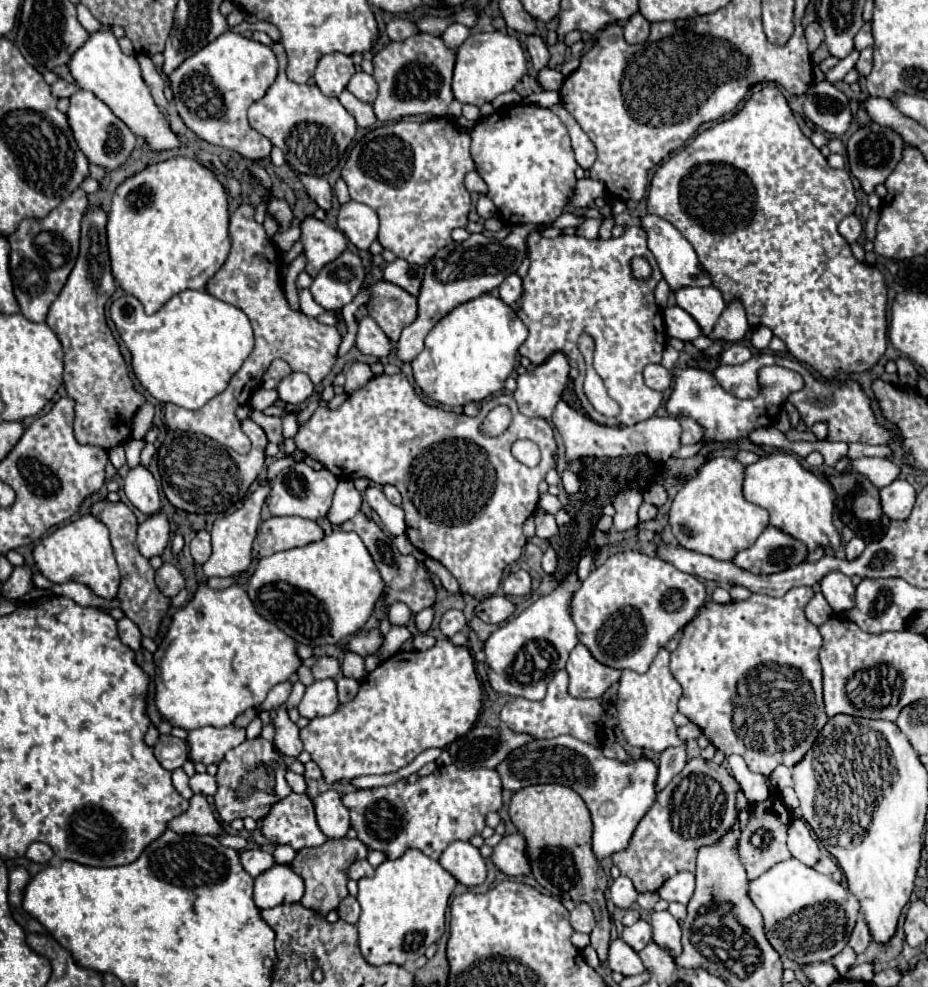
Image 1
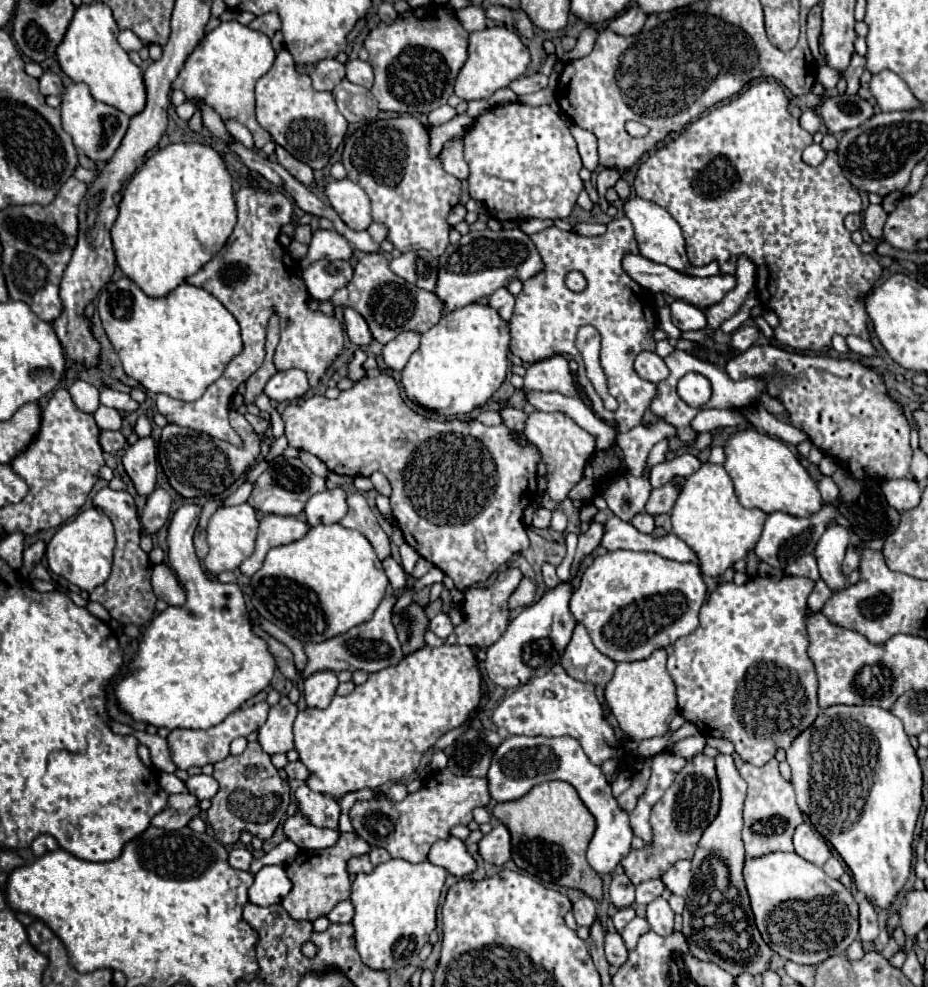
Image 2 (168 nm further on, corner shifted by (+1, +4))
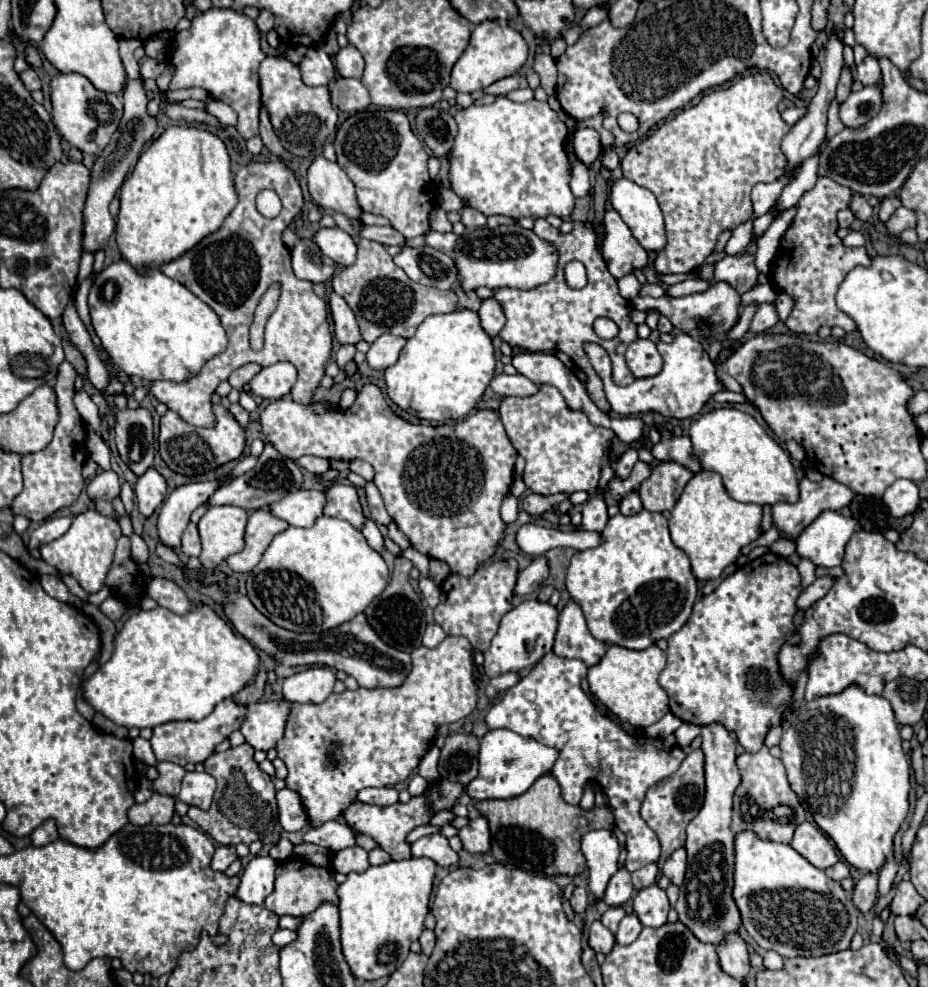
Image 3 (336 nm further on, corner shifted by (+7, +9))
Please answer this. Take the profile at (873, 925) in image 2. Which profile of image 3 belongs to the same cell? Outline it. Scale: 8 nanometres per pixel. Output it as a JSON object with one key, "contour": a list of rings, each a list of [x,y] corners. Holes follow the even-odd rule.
{"contour":[[[866,872],[854,886],[852,902],[860,912],[870,912],[878,898],[878,872]]]}

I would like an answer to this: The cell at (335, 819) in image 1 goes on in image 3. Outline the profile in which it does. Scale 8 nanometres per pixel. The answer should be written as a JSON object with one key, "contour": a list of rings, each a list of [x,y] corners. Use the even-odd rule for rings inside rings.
{"contour":[[[282,788],[276,792],[278,800],[278,820],[286,832],[298,832],[308,826],[308,818],[304,816],[304,808],[300,808],[300,796],[296,792]]]}

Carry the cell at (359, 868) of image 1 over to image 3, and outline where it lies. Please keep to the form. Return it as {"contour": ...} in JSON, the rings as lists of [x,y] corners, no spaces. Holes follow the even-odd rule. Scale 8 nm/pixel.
{"contour":[[[352,846],[352,848],[344,848],[340,852],[334,854],[332,866],[336,872],[342,874],[350,874],[350,872],[364,872],[370,864],[368,864],[368,852],[360,846]]]}

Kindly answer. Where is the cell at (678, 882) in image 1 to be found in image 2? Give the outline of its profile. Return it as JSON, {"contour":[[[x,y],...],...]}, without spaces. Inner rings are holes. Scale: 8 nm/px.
{"contour":[[[678,861],[670,871],[666,871],[662,875],[662,883],[664,887],[674,893],[684,897],[686,891],[692,885],[692,871],[690,871],[690,861]]]}

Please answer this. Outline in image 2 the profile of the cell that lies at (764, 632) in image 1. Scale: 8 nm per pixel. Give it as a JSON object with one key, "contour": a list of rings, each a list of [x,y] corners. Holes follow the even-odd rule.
{"contour":[[[786,575],[782,581],[770,581],[770,577],[752,577],[748,579],[746,585],[738,587],[734,583],[726,583],[726,585],[718,585],[708,601],[702,605],[700,609],[700,625],[696,631],[692,631],[686,637],[680,637],[674,643],[674,653],[668,657],[668,673],[672,677],[672,681],[676,683],[676,697],[678,697],[678,709],[684,715],[686,721],[694,723],[700,733],[704,737],[722,737],[734,743],[736,753],[746,761],[752,763],[756,767],[766,765],[770,759],[774,759],[778,749],[788,749],[792,745],[792,741],[804,731],[808,729],[816,717],[820,715],[820,707],[818,707],[818,699],[816,699],[816,689],[818,689],[818,675],[816,675],[816,667],[814,661],[808,657],[808,631],[806,631],[806,599],[814,589],[814,581],[806,579],[806,577],[794,577],[794,575]]]}

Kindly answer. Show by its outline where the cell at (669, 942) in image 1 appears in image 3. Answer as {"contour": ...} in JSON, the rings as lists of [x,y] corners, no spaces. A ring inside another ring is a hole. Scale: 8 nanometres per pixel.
{"contour":[[[658,884],[642,888],[634,898],[634,912],[640,918],[642,926],[650,926],[650,928],[664,926],[668,918],[668,910],[670,910],[668,896],[662,888],[658,888]]]}

